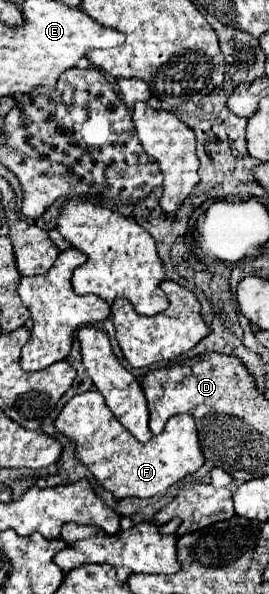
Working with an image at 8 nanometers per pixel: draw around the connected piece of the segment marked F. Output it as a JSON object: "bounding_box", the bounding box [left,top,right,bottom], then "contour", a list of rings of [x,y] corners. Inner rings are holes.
{"bounding_box":[56,391,204,499],"contour":[[[98,391],[74,395],[58,415],[56,429],[76,443],[78,459],[116,499],[160,495],[204,465],[192,415],[174,415],[168,419],[160,435],[152,437],[148,443],[140,443],[110,413],[110,409],[104,405],[104,397],[100,397]]]}

